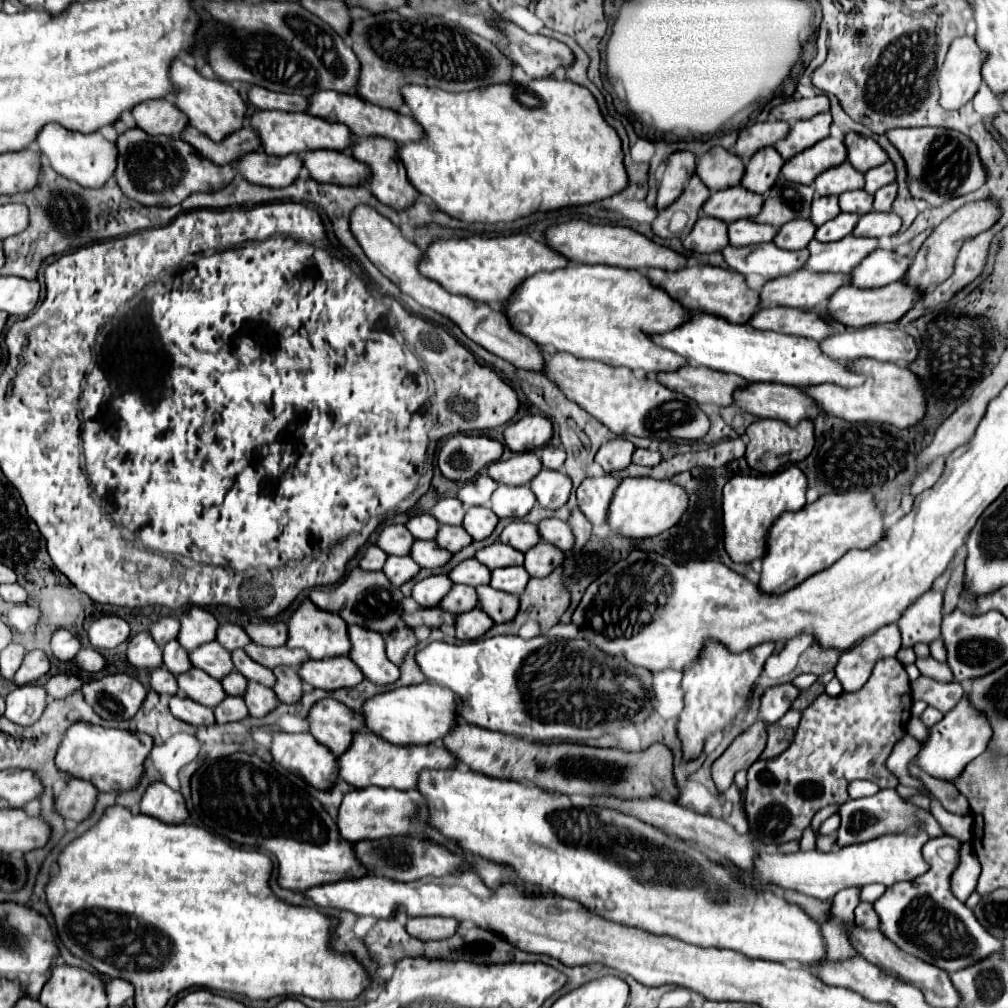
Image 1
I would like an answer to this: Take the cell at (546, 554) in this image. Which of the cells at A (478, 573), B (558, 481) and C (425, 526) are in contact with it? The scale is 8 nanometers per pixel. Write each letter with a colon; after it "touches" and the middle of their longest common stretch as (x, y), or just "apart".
A: apart
B: apart
C: apart

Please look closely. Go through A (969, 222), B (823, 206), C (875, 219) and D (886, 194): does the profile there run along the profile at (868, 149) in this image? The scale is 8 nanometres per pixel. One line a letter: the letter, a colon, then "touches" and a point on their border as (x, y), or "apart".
A: apart
B: apart
C: apart
D: apart

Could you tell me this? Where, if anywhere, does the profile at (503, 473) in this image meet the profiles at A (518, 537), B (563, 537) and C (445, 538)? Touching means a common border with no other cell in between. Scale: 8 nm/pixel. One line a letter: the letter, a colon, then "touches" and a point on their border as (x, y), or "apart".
A: apart
B: apart
C: apart

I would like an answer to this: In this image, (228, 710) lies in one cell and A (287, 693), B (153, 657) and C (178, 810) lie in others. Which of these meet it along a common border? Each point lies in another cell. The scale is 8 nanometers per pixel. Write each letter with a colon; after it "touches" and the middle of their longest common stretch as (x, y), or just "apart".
A: apart
B: apart
C: apart

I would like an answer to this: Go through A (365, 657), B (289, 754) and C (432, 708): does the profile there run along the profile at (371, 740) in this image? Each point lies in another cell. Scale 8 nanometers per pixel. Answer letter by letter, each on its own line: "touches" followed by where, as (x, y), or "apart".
A: apart
B: touches (338, 768)
C: touches (401, 744)

